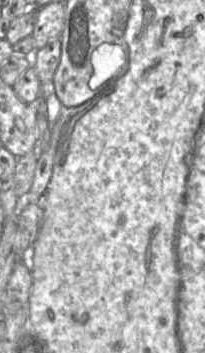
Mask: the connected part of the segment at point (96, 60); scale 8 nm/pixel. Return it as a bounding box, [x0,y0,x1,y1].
[89,43,126,90]

